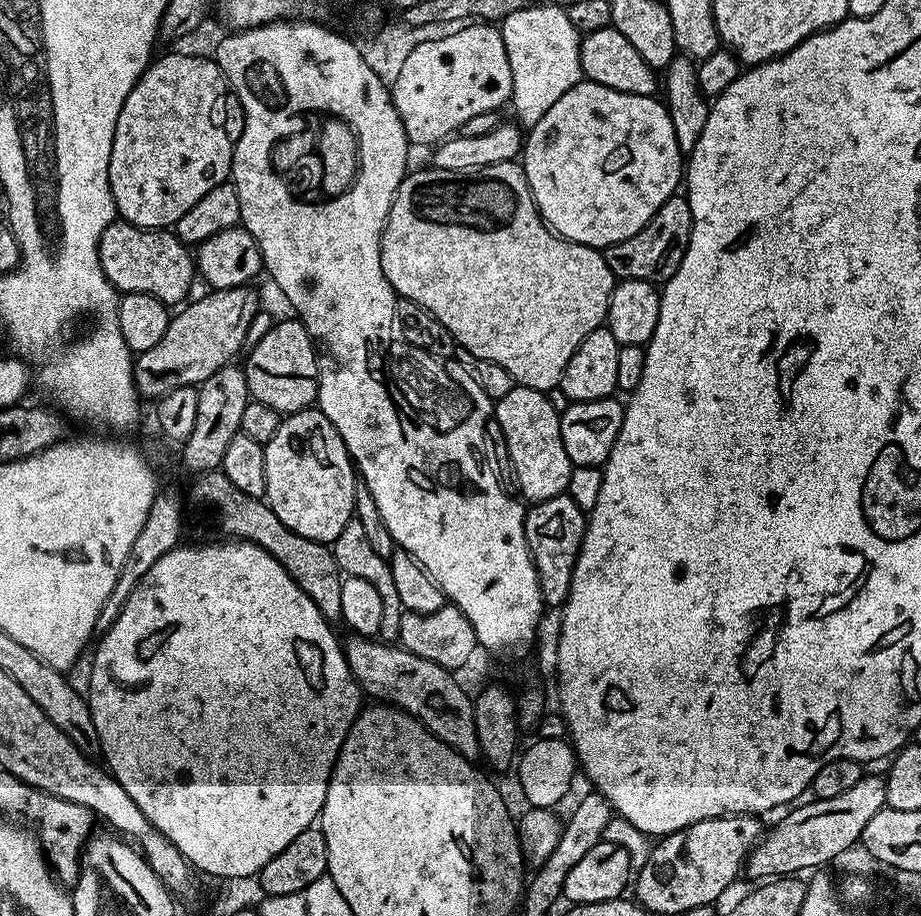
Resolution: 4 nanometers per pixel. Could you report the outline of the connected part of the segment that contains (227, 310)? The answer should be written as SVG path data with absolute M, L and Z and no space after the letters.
M252 286L217 288L209 291L209 296L185 303L177 311L181 312L169 319L166 334L162 334L161 340L135 357L132 380L137 393L144 398L159 398L170 394L170 390L198 386L206 382L214 370L222 370L222 366L233 363L240 347L241 352L245 347L244 339L252 328L252 319L260 304L254 289Z

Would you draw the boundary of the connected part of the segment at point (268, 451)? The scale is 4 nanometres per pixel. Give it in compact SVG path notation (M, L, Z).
M319 407L285 415L278 434L264 445L266 458L266 502L294 534L331 545L342 534L342 526L354 519L358 472L338 430Z

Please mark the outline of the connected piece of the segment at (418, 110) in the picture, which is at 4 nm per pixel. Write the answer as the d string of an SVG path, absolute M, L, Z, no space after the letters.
M473 22L467 29L438 42L422 42L407 55L396 81L390 84L392 101L413 145L435 146L447 140L475 115L502 109L512 94L511 70L501 29L488 22Z

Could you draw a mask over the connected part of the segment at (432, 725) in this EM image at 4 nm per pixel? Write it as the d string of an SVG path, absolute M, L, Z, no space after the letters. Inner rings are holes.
M352 634L348 641L343 641L342 647L361 693L368 695L369 692L377 701L407 712L426 730L446 742L446 746L462 753L468 760L476 762L481 759L473 697L464 693L463 686L452 677L455 675L449 669L438 666L438 662L418 658L418 654L410 654L395 643L381 642L376 638L371 640L368 634Z

